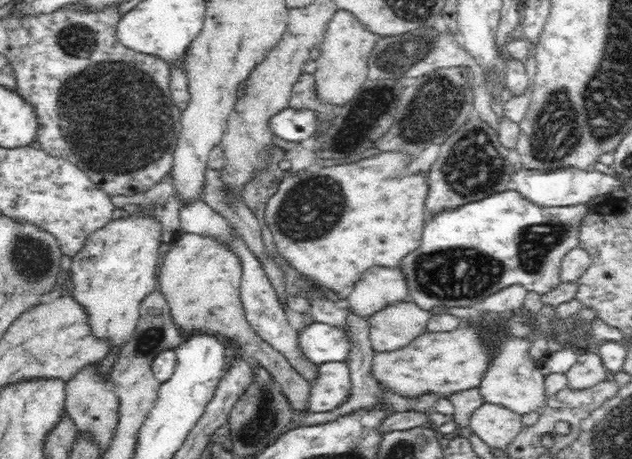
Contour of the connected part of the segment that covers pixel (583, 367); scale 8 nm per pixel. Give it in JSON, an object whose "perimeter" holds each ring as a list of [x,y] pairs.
{"perimeter":[[[584,353],[578,356],[577,362],[566,374],[568,386],[577,390],[595,386],[611,377],[597,353]]]}

